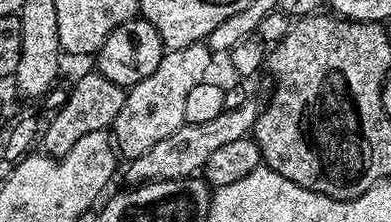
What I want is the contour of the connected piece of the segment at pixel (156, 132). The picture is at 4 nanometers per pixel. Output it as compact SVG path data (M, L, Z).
M194 43L193 45L166 50L161 59L161 64L157 69L145 77L144 81L139 81L137 85L128 88L125 105L121 107L121 112L114 119L111 126L111 137L115 144L116 152L126 160L133 160L142 153L148 152L157 142L163 141L170 134L185 124L186 97L189 97L190 90L194 86L203 83L208 78L208 71L211 67L213 53L206 44Z

